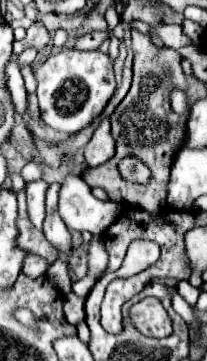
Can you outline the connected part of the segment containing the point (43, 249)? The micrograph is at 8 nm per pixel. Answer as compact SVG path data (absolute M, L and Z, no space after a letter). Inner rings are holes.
M24 190L18 194L18 226L20 226L20 246L24 246L24 250L28 250L30 254L38 254L42 258L46 258L50 264L54 260L58 260L58 250L44 238L44 234L40 230L36 230L28 218L26 212L26 196Z

